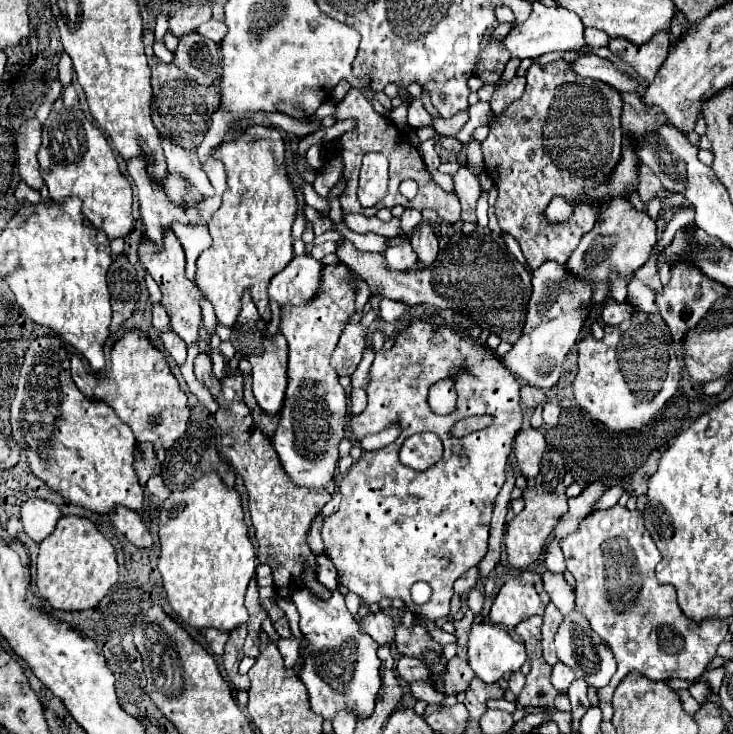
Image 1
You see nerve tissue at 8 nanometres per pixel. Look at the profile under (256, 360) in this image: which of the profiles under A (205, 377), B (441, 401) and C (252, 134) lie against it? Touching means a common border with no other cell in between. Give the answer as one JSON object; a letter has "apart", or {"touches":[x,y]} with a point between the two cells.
{"A":"apart","B":"apart","C":{"touches":[255,307]}}

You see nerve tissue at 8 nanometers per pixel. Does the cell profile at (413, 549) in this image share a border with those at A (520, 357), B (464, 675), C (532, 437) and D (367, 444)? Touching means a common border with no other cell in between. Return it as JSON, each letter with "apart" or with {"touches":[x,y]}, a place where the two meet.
{"A":{"touches":[508,369]},"B":"apart","C":{"touches":[514,440]},"D":{"touches":[381,431]}}

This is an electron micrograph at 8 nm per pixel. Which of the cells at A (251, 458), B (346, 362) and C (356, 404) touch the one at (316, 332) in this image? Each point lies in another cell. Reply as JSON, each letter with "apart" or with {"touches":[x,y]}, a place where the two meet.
{"A":{"touches":[287,473]},"B":{"touches":[333,352]},"C":{"touches":[348,404]}}

